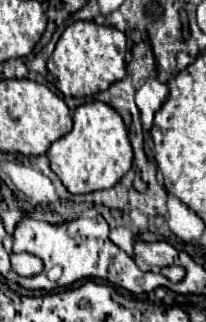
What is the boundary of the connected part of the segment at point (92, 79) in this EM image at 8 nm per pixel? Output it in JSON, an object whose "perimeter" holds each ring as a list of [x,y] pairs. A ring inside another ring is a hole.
{"perimeter":[[[73,22],[65,28],[61,34],[55,52],[53,62],[57,66],[55,86],[63,92],[63,96],[73,98],[87,98],[95,96],[103,90],[107,90],[113,82],[119,82],[125,78],[125,54],[127,54],[127,38],[123,32],[101,26],[97,22]]]}

